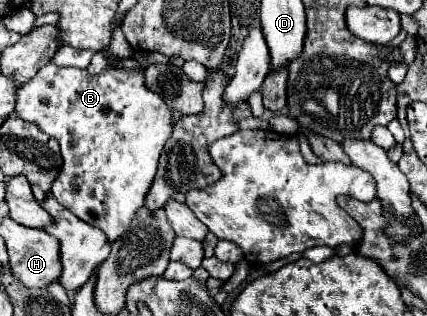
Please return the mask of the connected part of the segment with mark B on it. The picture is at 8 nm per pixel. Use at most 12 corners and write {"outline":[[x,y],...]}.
{"outline":[[48,63],[16,115],[60,143],[54,199],[108,243],[172,111],[144,73]]}

